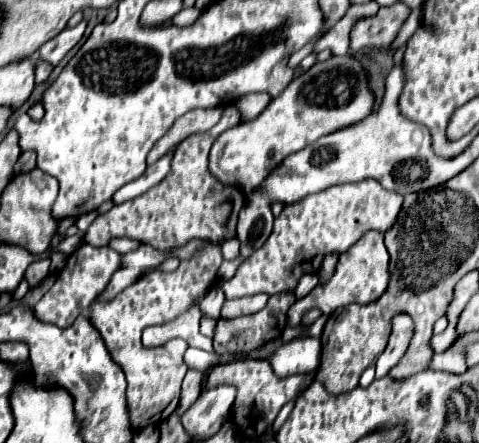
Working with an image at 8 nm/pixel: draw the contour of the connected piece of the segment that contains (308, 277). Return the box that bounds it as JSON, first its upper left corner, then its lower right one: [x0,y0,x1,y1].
[294,274,319,299]

